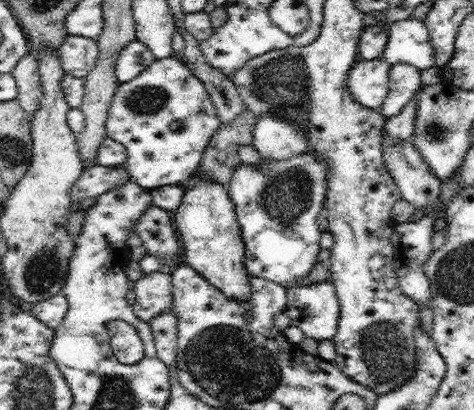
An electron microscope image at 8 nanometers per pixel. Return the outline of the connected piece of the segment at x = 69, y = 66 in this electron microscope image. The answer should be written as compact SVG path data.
M68 34L58 53L60 53L60 65L66 74L85 79L96 66L98 45L92 38Z

